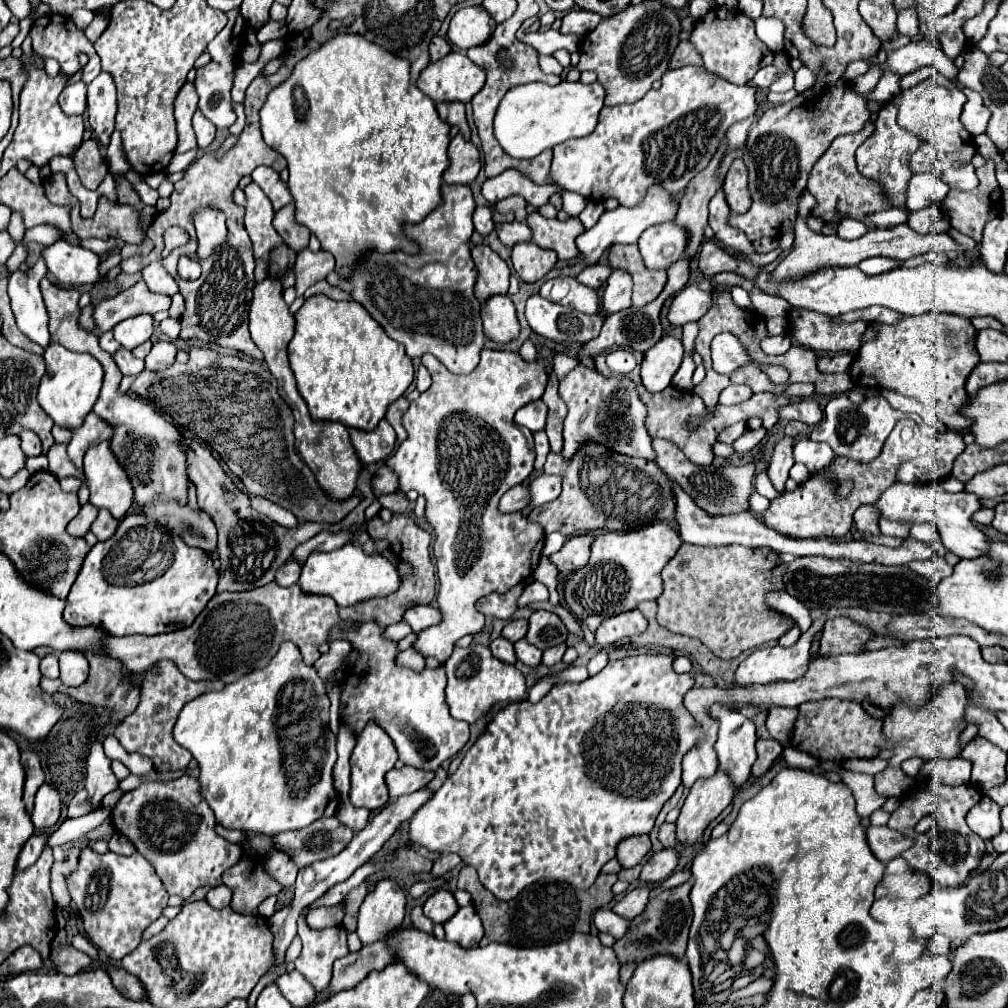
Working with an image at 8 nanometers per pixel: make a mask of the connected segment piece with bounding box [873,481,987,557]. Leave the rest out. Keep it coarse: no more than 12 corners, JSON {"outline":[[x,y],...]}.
{"outline":[[893,483],[873,507],[901,523],[935,523],[957,557],[985,555],[971,493]]}

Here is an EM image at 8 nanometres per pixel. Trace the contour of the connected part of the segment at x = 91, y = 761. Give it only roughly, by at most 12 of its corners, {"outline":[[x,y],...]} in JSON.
{"outline":[[97,741],[87,757],[85,789],[91,811],[117,789],[111,761]]}

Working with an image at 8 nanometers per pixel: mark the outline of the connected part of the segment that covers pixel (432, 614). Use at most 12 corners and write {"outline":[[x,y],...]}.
{"outline":[[431,605],[409,607],[403,621],[419,633],[439,623],[439,609]]}

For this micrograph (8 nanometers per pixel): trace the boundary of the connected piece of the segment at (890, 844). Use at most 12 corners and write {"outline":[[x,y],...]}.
{"outline":[[869,827],[867,843],[881,863],[889,863],[913,839],[889,827]]}

